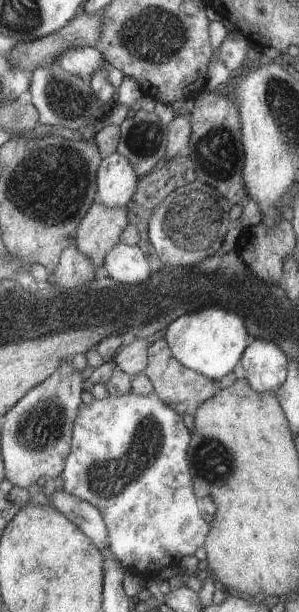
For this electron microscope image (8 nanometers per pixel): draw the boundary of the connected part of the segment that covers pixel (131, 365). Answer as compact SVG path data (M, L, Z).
M133 337L127 339L127 343L121 347L121 351L115 357L115 363L129 375L137 377L149 369L149 359L151 359L151 343Z

